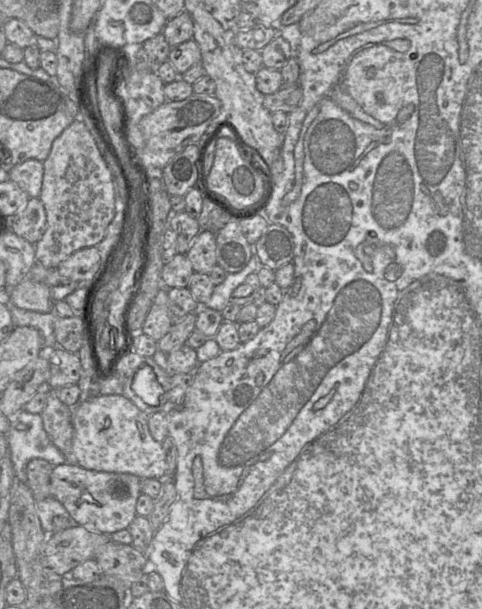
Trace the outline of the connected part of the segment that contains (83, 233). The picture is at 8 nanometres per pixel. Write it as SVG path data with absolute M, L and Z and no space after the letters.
M79 118L54 139L43 167L39 199L46 213L46 231L34 244L35 262L56 269L74 252L102 241L114 217L114 184L92 135Z

